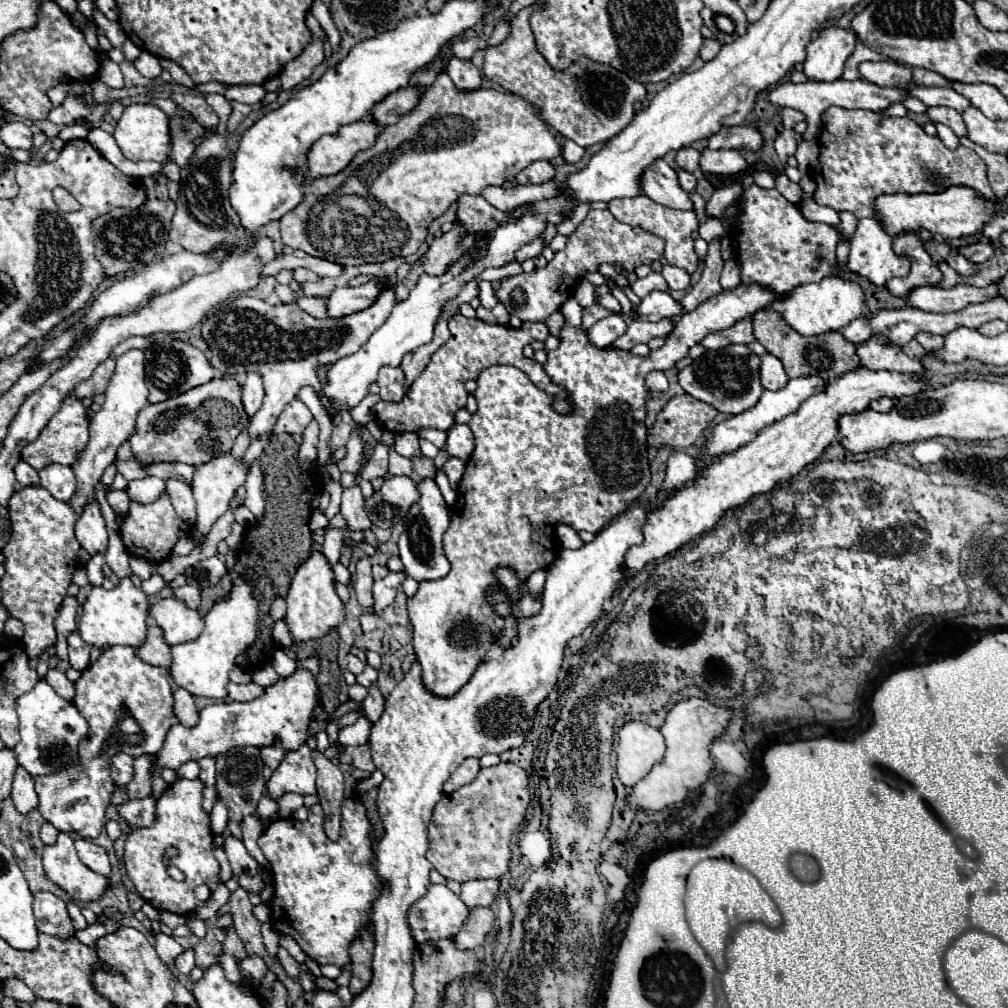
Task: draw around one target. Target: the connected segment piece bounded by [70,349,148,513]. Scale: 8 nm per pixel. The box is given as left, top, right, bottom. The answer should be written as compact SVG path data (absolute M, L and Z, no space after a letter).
M130 349L124 355L116 359L116 371L106 387L106 401L98 413L94 413L90 421L90 441L86 449L80 453L78 461L72 465L76 479L78 479L78 491L70 499L70 505L82 513L82 507L94 499L94 485L100 481L104 469L114 463L116 449L122 441L126 441L134 433L136 415L140 409L148 405L148 387L144 379L144 351L142 349Z

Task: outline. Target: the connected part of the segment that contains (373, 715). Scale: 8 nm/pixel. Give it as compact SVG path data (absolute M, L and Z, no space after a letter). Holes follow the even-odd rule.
M372 685L372 687L368 689L366 699L362 701L362 715L364 715L370 723L376 723L376 721L378 721L378 717L382 715L382 711L384 711L384 703L386 703L386 699L380 695L378 687L376 687L376 685ZM373 693L377 693L379 698L374 699L372 697Z

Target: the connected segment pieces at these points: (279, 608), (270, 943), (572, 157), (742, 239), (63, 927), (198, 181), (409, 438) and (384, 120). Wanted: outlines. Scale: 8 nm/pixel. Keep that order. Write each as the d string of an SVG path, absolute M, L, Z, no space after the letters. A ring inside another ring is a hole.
M276 597L270 605L270 617L276 621L276 619L284 619L286 615L286 601L282 597Z
M264 923L262 925L262 935L266 935L266 949L268 949L268 955L272 959L276 959L276 951L278 951L278 933L272 929L272 925Z
M564 139L564 145L562 145L562 157L564 157L568 163L578 163L584 155L586 155L584 147L576 145L576 143L570 141L570 139Z
M750 185L740 193L738 207L742 211L736 217L734 239L738 245L742 285L758 281L758 285L770 285L770 289L786 293L798 285L822 281L828 275L850 273L836 257L836 247L844 239L842 231L834 225L804 219L798 205L784 199L776 189Z
M48 891L34 893L34 917L38 931L56 937L74 935L74 927L70 915L66 911L66 903Z
M210 93L206 95L206 99L208 105L218 113L220 123L214 133L206 135L206 139L196 147L194 157L180 171L180 193L176 199L170 239L192 253L212 253L214 249L228 249L228 253L232 255L240 249L248 249L250 245L254 245L254 237L258 237L258 233L246 233L246 229L242 229L242 223L238 221L238 213L234 213L234 207L230 205L228 189L234 183L234 155L228 147L228 133L224 121L228 119L232 107L228 99L218 93Z
M416 432L397 434L394 449L400 455L408 458L421 456L418 434ZM402 440L404 440L404 443Z
M408 85L400 91L390 93L386 99L382 99L378 105L374 105L374 109L370 111L370 117L376 125L386 127L386 125L394 125L400 121L402 115L410 113L412 107L418 103L422 89Z

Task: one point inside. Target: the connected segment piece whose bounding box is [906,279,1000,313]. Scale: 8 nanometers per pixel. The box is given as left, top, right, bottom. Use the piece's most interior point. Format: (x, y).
(935, 299)

